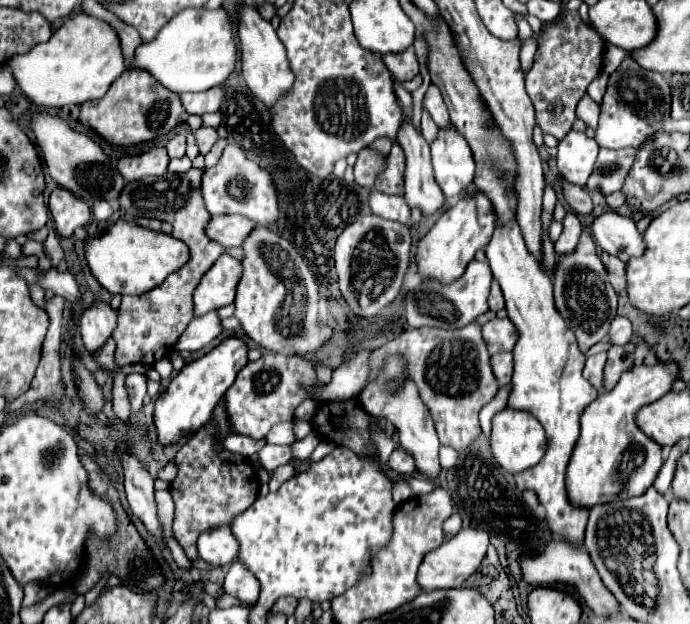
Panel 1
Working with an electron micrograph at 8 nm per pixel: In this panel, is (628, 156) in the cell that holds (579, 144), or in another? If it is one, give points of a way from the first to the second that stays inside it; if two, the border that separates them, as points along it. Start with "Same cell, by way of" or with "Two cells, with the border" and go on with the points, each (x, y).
Two cells, with the border (585, 188), (585, 185), (587, 184), (587, 179), (589, 179), (591, 173), (593, 172), (600, 148)

